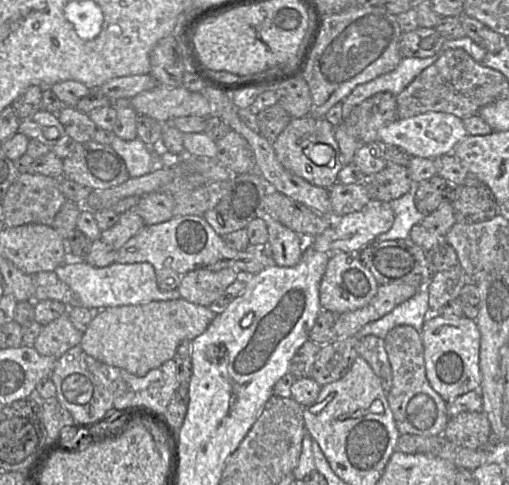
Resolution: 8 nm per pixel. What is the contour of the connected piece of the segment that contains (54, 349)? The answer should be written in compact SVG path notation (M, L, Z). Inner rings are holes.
M65 313L42 326L34 348L40 355L60 358L70 348L80 344L82 335Z

